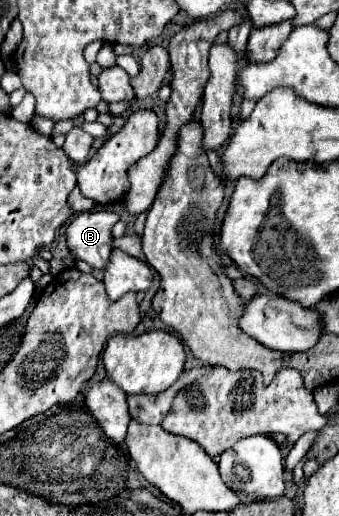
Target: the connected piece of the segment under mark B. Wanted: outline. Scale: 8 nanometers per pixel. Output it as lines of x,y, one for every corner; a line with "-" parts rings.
92,210
78,214
66,230
70,252
94,268
104,268
114,248
112,228
118,220
120,216
110,210

